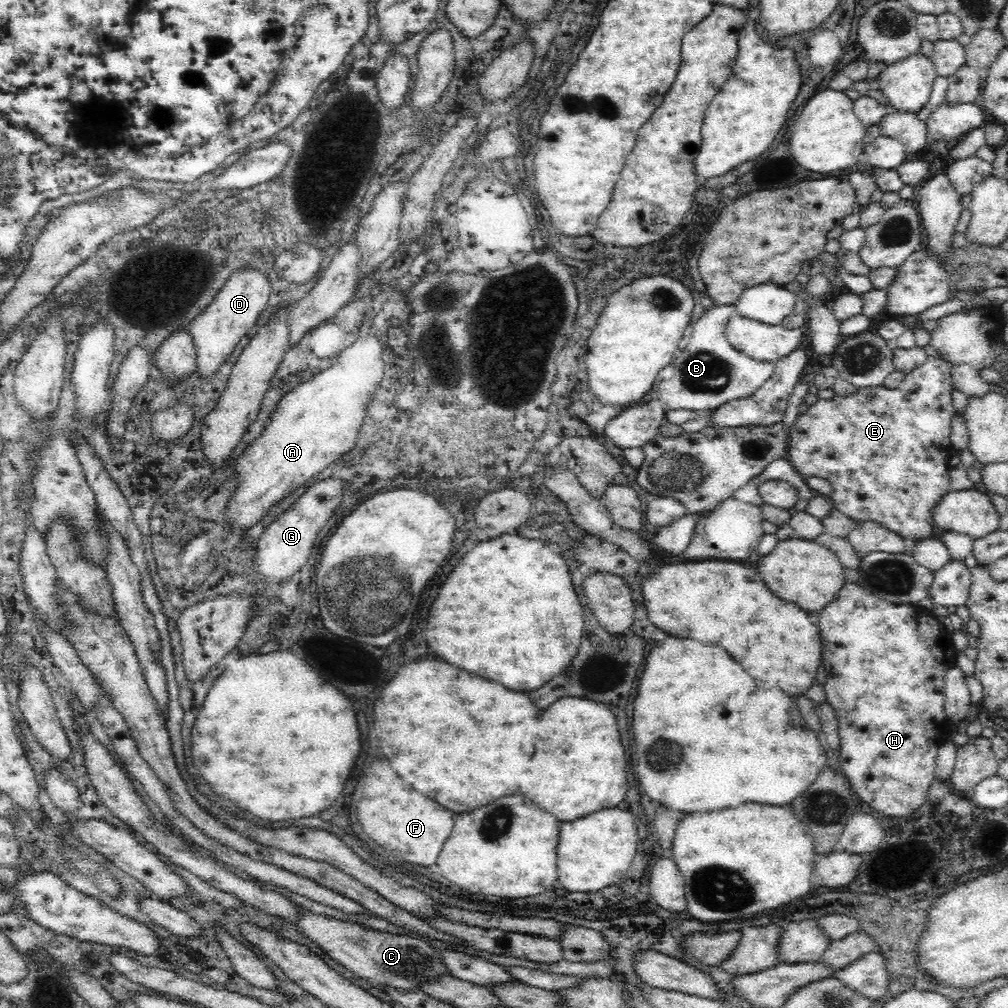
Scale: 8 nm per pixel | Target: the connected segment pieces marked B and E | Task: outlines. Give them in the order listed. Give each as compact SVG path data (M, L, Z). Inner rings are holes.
M734 304L714 305L696 322L692 342L672 363L676 370L674 376L669 378L668 384L659 384L658 398L666 409L710 412L731 400L748 398L771 377L776 360L755 361L726 341L725 326L734 314L737 314Z
M928 356L927 359L912 372L906 373L898 388L886 388L883 385L877 387L857 388L850 396L834 396L831 399L820 399L808 406L806 413L799 414L795 418L793 426L788 428L789 444L787 452L790 454L790 464L804 477L816 476L827 480L833 488L830 496L833 508L842 514L852 518L858 524L866 521L874 521L885 526L888 530L899 534L903 539L914 538L914 540L930 539L932 534L932 510L938 500L949 491L949 466L946 465L951 448L952 417L955 414L951 392L951 366L940 356Z

